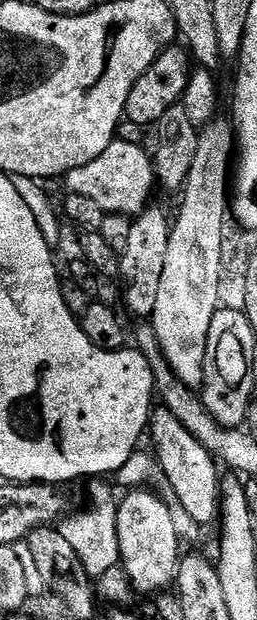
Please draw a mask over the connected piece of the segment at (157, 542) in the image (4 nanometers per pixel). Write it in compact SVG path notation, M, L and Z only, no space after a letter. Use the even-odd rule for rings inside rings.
M139 487L118 502L119 559L136 594L159 593L176 584L179 576L179 529L171 509L150 488Z

